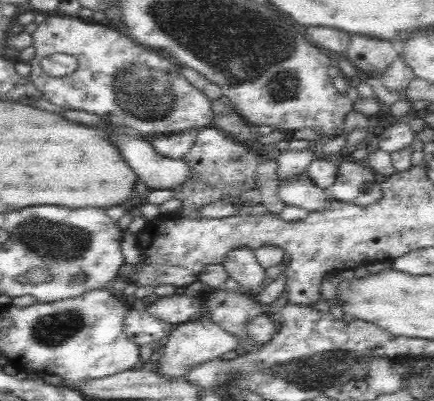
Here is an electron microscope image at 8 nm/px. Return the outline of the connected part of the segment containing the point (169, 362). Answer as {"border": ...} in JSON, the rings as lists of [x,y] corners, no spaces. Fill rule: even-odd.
{"border":[[[200,314],[190,322],[178,324],[164,340],[162,348],[157,352],[161,374],[168,377],[180,376],[186,373],[192,365],[200,365],[210,359],[220,358],[224,353],[238,350],[241,339],[222,329],[221,325],[214,323],[207,315]]]}

